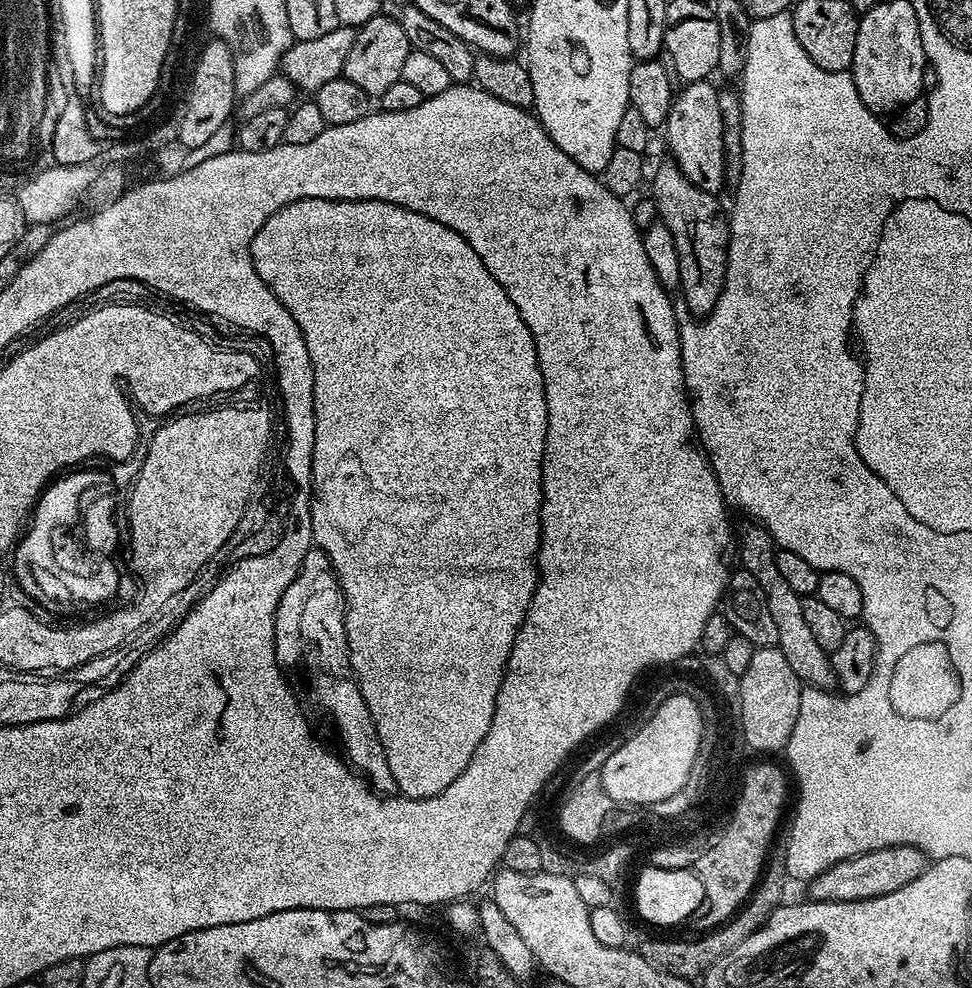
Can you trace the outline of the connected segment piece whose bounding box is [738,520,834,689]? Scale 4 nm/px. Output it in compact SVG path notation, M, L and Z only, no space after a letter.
M744 520L739 524L742 530L744 545L738 550L738 556L742 563L743 571L749 572L762 586L766 594L766 602L770 602L770 614L774 614L774 622L778 625L778 647L782 654L786 654L786 662L790 662L790 670L805 685L818 688L831 689L834 684L834 673L829 653L818 646L810 626L806 626L806 614L802 614L802 597L790 586L786 586L786 578L778 574L776 554L778 549L769 546L768 538L762 530L751 528L751 521Z

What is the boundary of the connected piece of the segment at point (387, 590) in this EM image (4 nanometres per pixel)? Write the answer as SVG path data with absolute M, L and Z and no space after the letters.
M310 198L310 199L309 199L309 200L299 200L299 201L298 201L298 202L294 202L294 203L293 203L293 204L287 204L287 205L286 205L286 206L282 206L282 210L278 210L278 211L277 211L277 212L276 212L276 213L275 213L275 214L273 214L273 215L272 215L272 216L271 216L271 217L270 217L270 218L266 218L266 222L265 222L265 223L264 223L264 225L263 225L263 226L262 226L262 230L258 230L258 234L254 234L254 238L253 238L253 239L252 239L252 245L251 245L251 246L250 246L250 254L251 254L251 255L252 255L252 261L253 261L253 262L254 262L254 270L258 270L258 278L262 278L262 282L266 282L266 286L270 286L270 290L271 290L271 291L272 291L272 292L273 292L273 294L274 294L274 295L276 295L276 297L277 297L277 298L278 298L278 302L282 302L282 306L286 306L286 310L290 310L290 314L291 314L291 315L292 315L292 317L293 317L293 318L294 318L294 322L298 322L298 326L299 326L299 327L300 327L300 329L301 329L301 330L302 330L302 338L303 338L303 339L304 339L304 351L305 351L305 353L306 353L306 355L308 355L308 357L309 357L309 358L310 358L310 362L311 362L311 363L312 363L312 418L313 418L313 421L314 421L314 423L313 423L313 426L312 426L312 461L311 461L311 463L312 463L312 494L311 494L311 497L310 497L310 507L311 507L311 509L312 509L312 539L313 539L313 541L314 541L314 544L315 544L315 547L317 547L317 548L321 548L321 549L322 549L322 551L324 551L324 552L325 552L325 553L326 553L326 555L327 555L327 556L328 556L328 557L330 557L330 559L332 559L332 569L333 569L333 570L334 570L334 571L335 571L335 572L336 572L336 577L337 577L337 578L338 578L338 582L339 582L339 583L340 583L340 589L342 589L342 590L343 590L343 591L344 591L344 606L345 606L345 610L344 610L344 633L345 633L345 634L346 634L346 638L347 638L347 639L348 639L348 660L349 660L349 662L351 662L351 663L352 663L352 674L353 674L353 676L355 676L355 677L356 677L356 685L358 685L358 686L359 686L359 688L360 688L360 693L361 693L361 694L362 694L362 698L363 698L363 699L364 699L364 701L365 701L365 702L366 702L366 706L367 706L367 707L368 707L368 709L369 709L369 710L370 710L370 718L371 718L371 719L372 719L372 721L373 721L373 722L374 722L374 730L375 730L375 731L376 731L376 733L377 733L377 734L378 734L378 738L379 738L379 739L380 739L380 745L381 745L381 746L382 746L382 750L383 750L383 751L384 751L384 757L385 757L385 758L386 758L386 766L387 766L387 767L388 767L388 769L389 769L389 770L390 770L390 774L391 774L391 775L392 775L392 777L393 777L393 778L394 778L394 782L395 782L395 783L396 783L396 792L397 792L397 793L399 793L399 795L402 795L402 796L409 796L409 797L410 797L410 798L414 798L414 799L415 799L415 800L421 800L421 799L422 799L422 798L434 798L434 796L433 796L433 795L432 795L432 792L436 792L436 793L438 793L438 794L442 794L442 790L446 790L446 786L450 786L450 782L454 782L454 778L458 778L458 774L462 774L462 770L466 770L466 766L467 766L467 765L468 765L468 763L469 763L469 762L470 762L470 758L474 758L474 750L478 750L478 746L479 746L479 745L480 745L480 743L482 743L482 741L483 741L483 740L484 740L484 738L485 738L485 736L486 736L486 734L487 734L487 733L488 733L488 731L489 731L489 730L490 730L490 722L491 722L491 721L492 721L492 719L493 719L493 718L494 718L494 710L495 710L495 709L496 709L496 699L497 699L497 698L498 698L498 696L497 696L497 695L496 695L496 680L500 680L500 664L504 664L504 652L508 652L508 640L512 640L512 632L516 632L516 624L520 624L520 612L524 612L524 604L528 604L528 592L532 592L532 562L533 562L533 561L534 561L534 559L535 559L535 558L536 558L536 553L537 553L537 552L539 552L539 551L540 551L540 548L539 548L539 547L538 547L538 546L537 546L537 545L536 545L536 516L532 516L532 512L537 512L537 510L539 510L539 508L540 508L540 506L541 506L541 505L542 505L542 481L543 481L543 479L544 479L544 439L545 439L545 438L546 438L546 434L547 434L547 433L548 433L548 407L547 407L547 406L546 406L546 398L545 398L545 397L544 397L544 379L543 379L543 378L542 378L542 374L541 374L541 373L540 373L540 363L538 363L538 361L536 361L536 347L535 347L535 346L534 346L534 342L533 342L533 341L532 341L532 335L531 335L531 334L530 334L530 332L529 332L529 330L528 330L528 327L527 327L527 326L526 326L526 324L525 324L525 323L524 323L524 322L522 322L522 314L521 314L521 313L520 313L520 311L518 311L518 309L517 309L517 308L516 308L516 307L515 307L515 306L514 306L514 302L510 302L510 298L509 298L509 297L508 297L508 295L507 295L507 294L506 294L506 290L502 290L502 286L501 286L501 285L500 285L500 284L499 284L499 282L498 282L498 281L496 281L496 279L495 279L495 278L494 278L494 274L490 274L490 270L486 270L486 266L482 266L482 258L478 258L478 254L474 254L474 246L470 246L470 242L466 242L466 238L462 238L462 234L458 234L458 233L457 233L457 232L455 232L455 231L454 231L454 230L450 230L450 226L442 226L442 222L434 222L434 218L426 218L426 217L425 217L425 216L423 216L423 215L422 215L422 214L418 214L418 213L417 213L417 212L415 212L415 211L414 211L414 210L410 210L410 209L409 209L409 208L403 208L403 207L402 207L402 206L398 206L398 205L397 205L397 204L391 204L391 203L390 203L390 202L382 202L382 201L381 201L381 200L323 200L323 199L322 199L322 198Z

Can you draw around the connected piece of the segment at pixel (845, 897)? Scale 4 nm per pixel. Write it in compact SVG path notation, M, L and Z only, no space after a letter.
M899 844L893 848L874 850L838 862L807 881L806 888L813 901L854 902L866 898L878 898L882 894L894 894L894 890L902 890L902 886L910 886L910 882L914 882L914 878L918 878L918 874L922 874L929 863L929 857L917 848Z

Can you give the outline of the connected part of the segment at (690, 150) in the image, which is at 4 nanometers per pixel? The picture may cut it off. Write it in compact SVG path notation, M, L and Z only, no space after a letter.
M694 80L683 85L684 89L675 93L672 108L668 111L668 122L663 125L662 132L668 135L668 148L672 151L671 159L680 168L681 174L694 186L713 194L719 193L719 188L725 187L724 150L722 110L718 110L720 92L708 80Z

